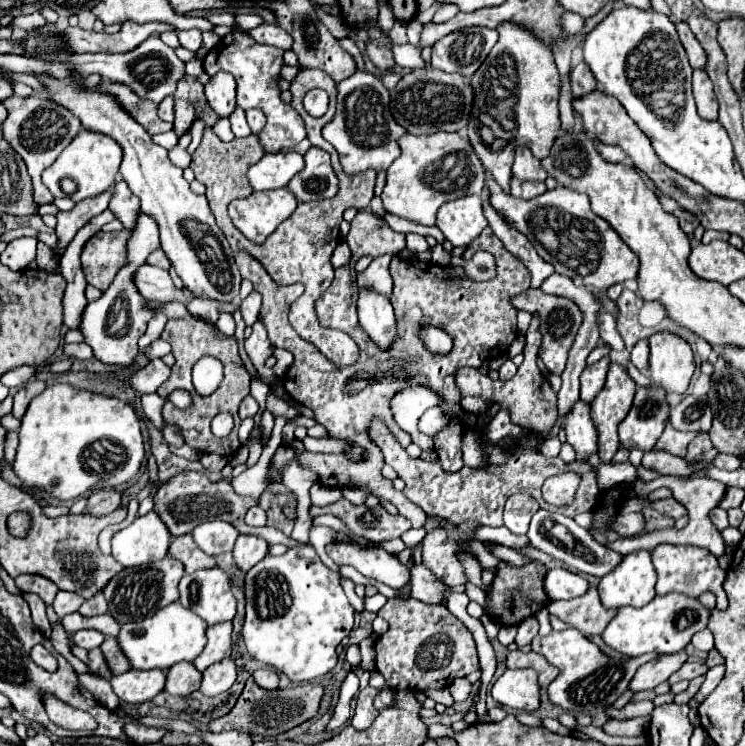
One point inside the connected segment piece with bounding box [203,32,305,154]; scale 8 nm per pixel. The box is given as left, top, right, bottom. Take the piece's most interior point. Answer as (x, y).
(256, 68)

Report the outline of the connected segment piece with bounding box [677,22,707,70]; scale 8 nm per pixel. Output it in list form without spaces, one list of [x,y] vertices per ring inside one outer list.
[[[679,22],[677,24],[677,32],[679,32],[679,38],[687,50],[687,56],[689,56],[689,62],[693,68],[699,68],[699,70],[705,70],[705,64],[707,64],[707,54],[705,50],[701,48],[701,44],[697,42],[697,38],[693,36],[693,32],[689,30],[687,22]]]

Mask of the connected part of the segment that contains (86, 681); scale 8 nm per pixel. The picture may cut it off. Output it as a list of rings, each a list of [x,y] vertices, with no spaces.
[[[77,674],[79,683],[86,688],[94,698],[109,710],[117,710],[119,699],[112,690],[110,681],[104,677],[91,674]]]

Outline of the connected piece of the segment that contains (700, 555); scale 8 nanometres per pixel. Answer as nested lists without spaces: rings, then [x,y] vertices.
[[[661,544],[653,550],[653,564],[657,570],[657,594],[669,594],[669,592],[683,592],[687,596],[703,594],[705,590],[713,590],[717,594],[717,610],[727,608],[727,596],[723,592],[723,580],[725,570],[719,568],[717,558],[711,556],[711,552],[705,552],[697,546],[673,546],[673,544]]]

